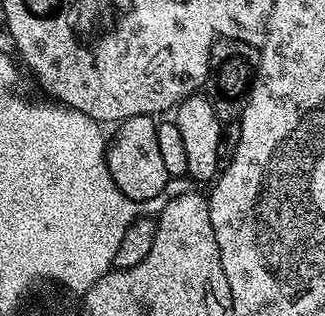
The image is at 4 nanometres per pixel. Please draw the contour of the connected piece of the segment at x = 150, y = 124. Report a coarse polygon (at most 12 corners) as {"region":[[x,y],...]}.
{"region":[[142,114],[118,125],[103,174],[128,205],[159,195],[169,175],[158,123]]}

